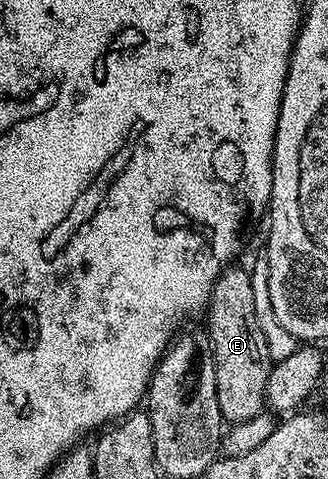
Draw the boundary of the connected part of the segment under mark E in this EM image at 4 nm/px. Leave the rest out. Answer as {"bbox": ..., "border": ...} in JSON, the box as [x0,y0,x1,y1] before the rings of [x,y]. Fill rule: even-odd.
{"bbox":[207,266,274,424],"border":[[[226,266],[209,294],[207,334],[213,344],[215,393],[219,397],[221,418],[226,424],[246,422],[266,410],[265,390],[274,361],[267,353],[267,337],[259,329],[255,309],[255,279],[248,270]]]}

